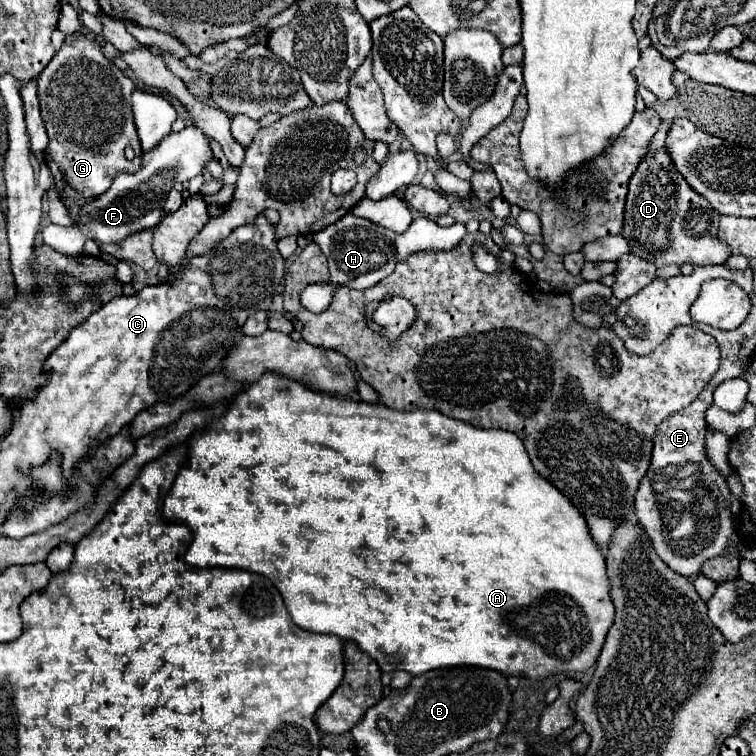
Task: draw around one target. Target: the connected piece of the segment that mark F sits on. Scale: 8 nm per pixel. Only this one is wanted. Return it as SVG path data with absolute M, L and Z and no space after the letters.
M191 125L181 133L171 133L163 139L163 143L159 143L159 147L143 155L139 171L119 171L109 191L83 203L83 209L79 209L79 219L69 227L47 225L43 229L43 243L63 255L79 255L87 239L95 239L99 243L121 243L121 239L127 239L133 233L153 229L157 225L159 193L167 193L175 181L185 183L199 175L209 159L213 159L209 137L205 137L197 127Z

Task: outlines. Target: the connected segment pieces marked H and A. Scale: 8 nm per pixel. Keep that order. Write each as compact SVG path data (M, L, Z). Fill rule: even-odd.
M343 215L339 223L327 225L323 231L317 231L313 235L313 241L321 247L323 255L329 261L329 271L331 271L331 285L319 283L319 285L309 285L303 291L303 307L321 313L333 297L333 289L347 285L351 289L367 289L381 279L385 279L389 273L393 273L395 265L403 261L411 253L419 251L451 251L451 247L457 247L463 237L467 235L467 229L463 223L455 223L451 227L441 227L429 217L419 217L415 219L405 235L395 235L395 231L387 227L379 227L377 223L369 223L369 219L359 219L357 215Z
M267 371L267 375L263 375L257 383L249 385L247 389L243 389L239 395L235 395L225 411L223 417L227 417L229 413L239 413L239 417L233 421L233 429L229 431L227 427L221 427L221 421L225 419L217 419L213 417L211 421L207 421L203 431L195 431L189 441L187 441L187 471L179 471L177 479L171 487L171 491L167 493L163 507L161 507L161 515L167 521L179 521L183 525L187 525L193 531L193 541L185 553L185 563L191 567L233 567L233 569L245 569L251 573L259 573L267 579L273 581L273 585L279 589L285 607L293 619L295 625L299 625L305 631L313 631L313 633L329 633L329 635L337 635L341 639L347 641L355 641L359 643L359 647L369 653L381 667L381 671L391 673L397 669L409 671L413 675L423 675L431 669L439 669L439 667L457 667L457 665L475 665L475 667L491 667L503 675L525 675L529 679L539 679L539 677L547 677L551 673L577 673L577 671L585 671L589 669L597 655L601 653L605 635L613 623L613 603L609 599L609 581L607 581L607 573L605 573L605 557L603 553L597 549L597 545L593 543L593 539L589 537L587 525L583 515L571 505L571 501L565 499L563 493L559 493L547 479L543 479L531 465L529 455L521 443L521 439L517 435L511 435L507 431L501 429L479 429L479 427L471 427L459 419L447 419L445 415L439 415L439 411L393 411L391 407L387 409L387 405L383 403L365 403L365 401L351 401L351 399L343 399L337 395L323 395L319 391L307 391L307 387L303 387L303 383L295 383L295 379L287 379L287 375L271 375L271 371ZM553 593L553 609L539 609L539 603L543 601L545 595Z

